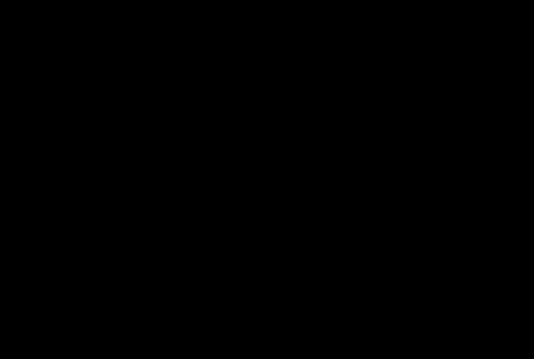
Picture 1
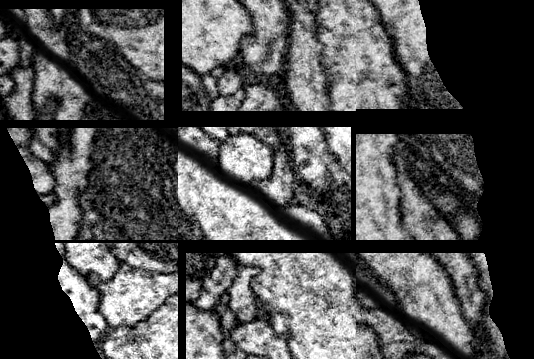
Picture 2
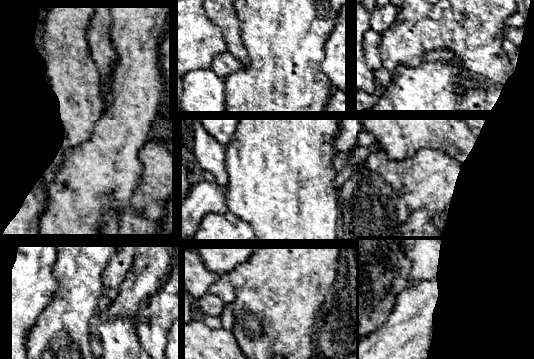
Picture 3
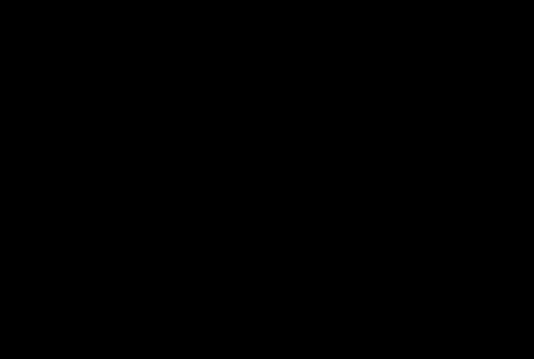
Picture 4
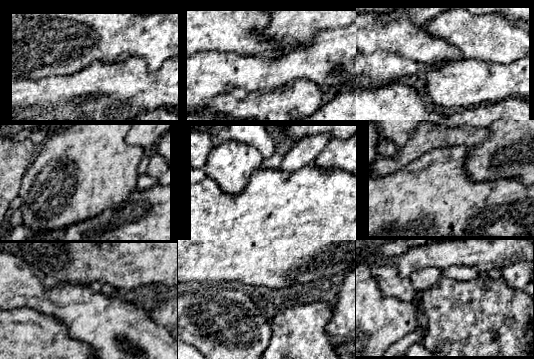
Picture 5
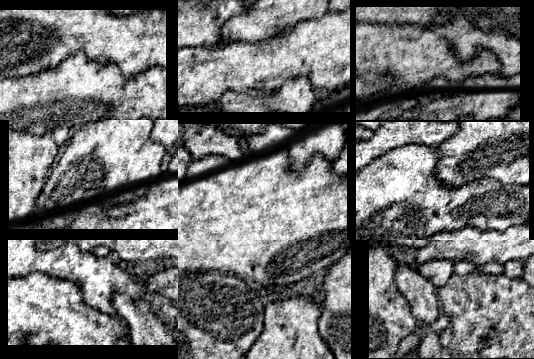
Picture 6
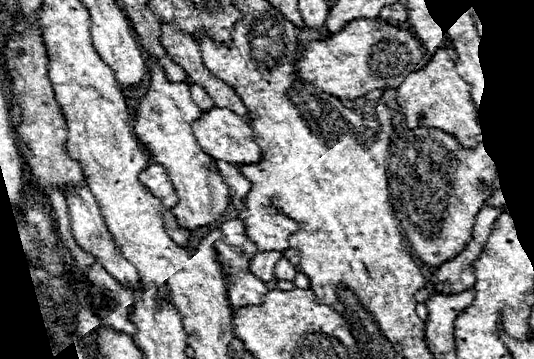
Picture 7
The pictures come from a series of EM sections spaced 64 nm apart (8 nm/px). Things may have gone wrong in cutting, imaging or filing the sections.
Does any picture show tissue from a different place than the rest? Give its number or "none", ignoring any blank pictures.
none

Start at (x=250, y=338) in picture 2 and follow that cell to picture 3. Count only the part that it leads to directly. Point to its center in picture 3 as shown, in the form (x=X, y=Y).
(x=338, y=63)

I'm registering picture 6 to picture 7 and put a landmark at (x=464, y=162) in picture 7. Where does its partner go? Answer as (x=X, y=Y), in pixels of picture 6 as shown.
(x=217, y=352)

